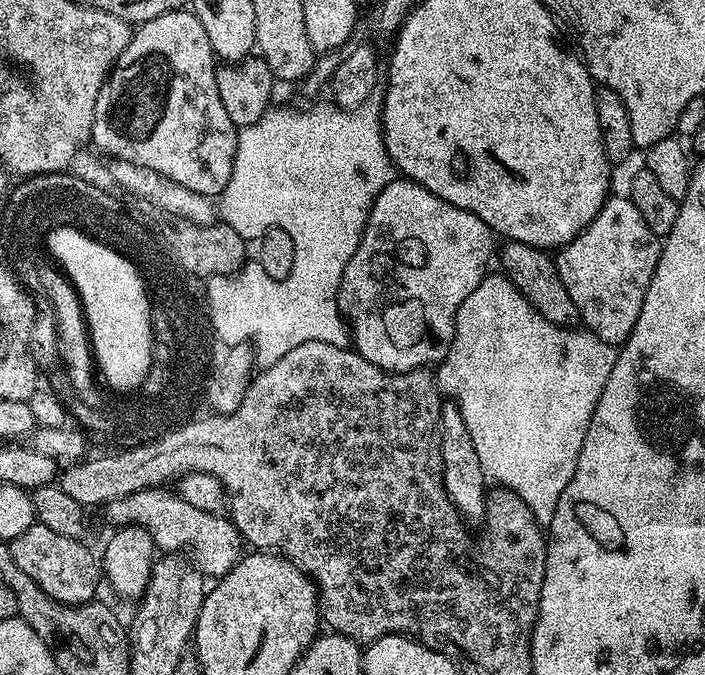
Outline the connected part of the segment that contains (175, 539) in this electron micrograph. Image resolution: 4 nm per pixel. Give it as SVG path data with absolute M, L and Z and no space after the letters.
M164 486L143 488L129 496L108 501L106 511L109 522L112 526L144 528L161 553L187 553L205 577L219 578L227 574L242 555L242 537L235 524L227 515L198 510L175 491L167 492L166 489Z

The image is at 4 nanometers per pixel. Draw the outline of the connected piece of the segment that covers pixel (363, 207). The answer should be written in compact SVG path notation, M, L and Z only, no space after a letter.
M372 91L370 98L366 98L366 102L362 102L362 106L357 108L340 108L331 102L316 104L313 108L302 109L301 112L296 108L276 107L269 107L268 113L262 118L258 118L258 122L254 126L246 126L237 131L234 170L230 174L230 182L226 182L226 190L221 192L218 197L218 206L222 210L224 223L230 226L230 230L234 230L238 234L250 234L253 238L259 238L271 228L286 230L286 234L290 234L290 238L294 241L294 263L291 273L284 280L272 280L268 274L259 271L259 265L255 261L250 260L245 268L230 277L229 287L213 290L207 296L206 301L206 312L210 317L211 331L216 336L220 335L225 340L225 345L249 344L254 353L255 363L261 369L274 366L274 362L278 362L278 358L282 358L290 350L294 350L294 346L302 346L302 342L330 342L330 346L349 347L350 329L344 317L340 315L340 307L336 301L342 274L346 270L346 262L350 262L350 258L354 258L354 250L358 250L372 203L376 201L378 194L382 190L386 190L386 186L390 186L390 182L397 179L398 176L396 165L393 164L384 145L384 129L380 127L380 110L384 107L383 91Z

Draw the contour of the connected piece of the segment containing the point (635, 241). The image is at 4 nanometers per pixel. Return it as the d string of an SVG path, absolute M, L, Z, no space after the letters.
M609 195L594 222L555 253L556 269L574 302L583 327L607 344L619 346L634 330L646 290L658 266L661 237L646 226L638 206L627 195Z

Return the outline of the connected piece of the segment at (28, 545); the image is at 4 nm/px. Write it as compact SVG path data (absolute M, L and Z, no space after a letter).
M39 522L31 524L18 538L10 542L12 561L27 574L34 578L51 600L59 604L87 604L93 599L96 587L102 584L102 572L98 567L98 560L92 557L90 549L84 545L83 539L57 534L50 530L50 526Z

